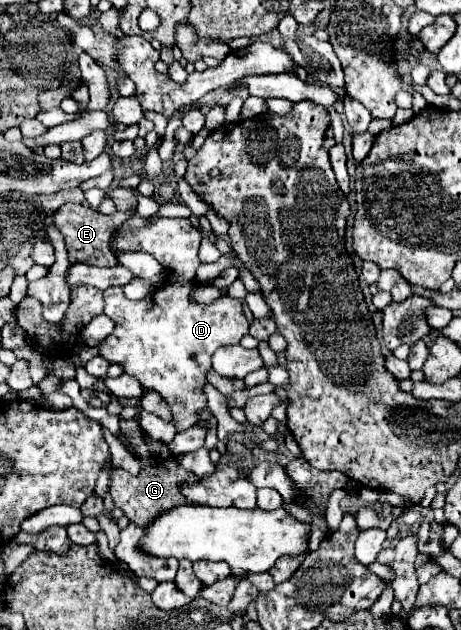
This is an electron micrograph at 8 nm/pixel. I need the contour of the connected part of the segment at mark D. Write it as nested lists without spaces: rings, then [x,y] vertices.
[[[134,215],[128,219],[114,235],[110,249],[112,251],[146,251],[152,253],[158,263],[162,263],[170,271],[170,281],[166,287],[158,289],[158,297],[146,297],[142,301],[130,301],[124,297],[122,287],[110,287],[104,291],[106,307],[104,313],[116,323],[114,333],[98,345],[100,355],[106,357],[110,363],[120,363],[124,365],[126,373],[136,377],[146,389],[154,389],[162,395],[164,401],[168,401],[172,413],[174,413],[174,423],[178,431],[188,429],[190,425],[204,425],[198,419],[198,411],[206,407],[206,395],[202,387],[206,385],[206,373],[210,369],[210,359],[212,353],[222,347],[222,345],[232,345],[240,343],[240,339],[248,333],[248,321],[242,311],[242,303],[238,299],[218,299],[212,305],[198,305],[188,299],[188,293],[196,285],[196,269],[200,267],[198,259],[198,247],[200,247],[200,227],[194,227],[190,219],[164,219],[164,217],[152,217],[144,219]]]

